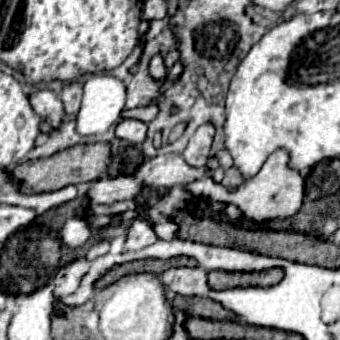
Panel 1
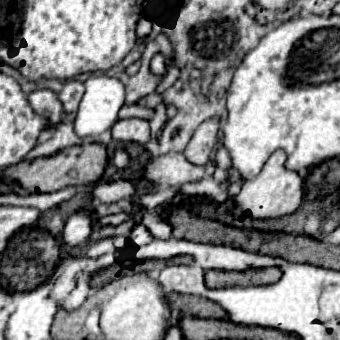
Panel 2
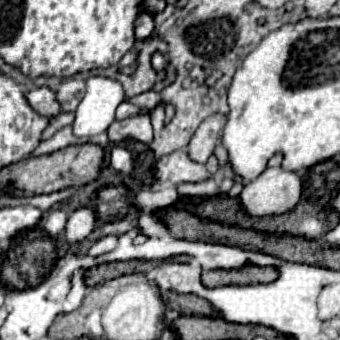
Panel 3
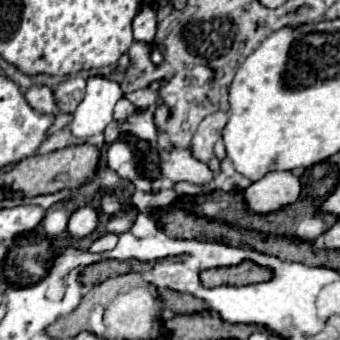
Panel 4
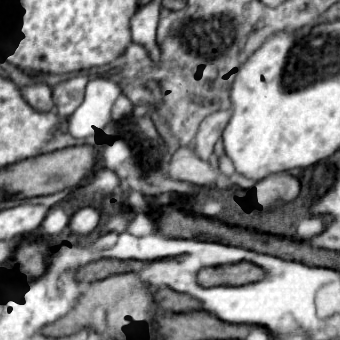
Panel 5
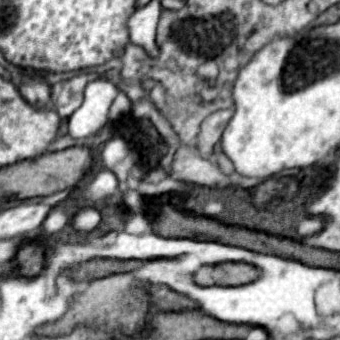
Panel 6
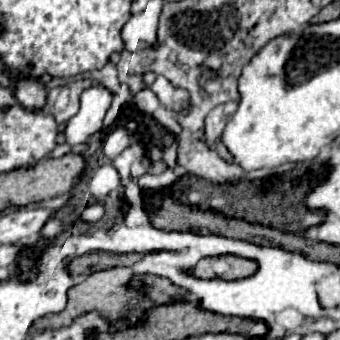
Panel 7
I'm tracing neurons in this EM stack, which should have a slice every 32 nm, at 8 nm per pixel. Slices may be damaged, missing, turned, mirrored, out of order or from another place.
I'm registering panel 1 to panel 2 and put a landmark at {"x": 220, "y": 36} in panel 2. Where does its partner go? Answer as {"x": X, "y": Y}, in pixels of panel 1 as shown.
{"x": 220, "y": 36}

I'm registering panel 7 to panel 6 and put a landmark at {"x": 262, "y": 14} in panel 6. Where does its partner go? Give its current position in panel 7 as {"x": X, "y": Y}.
{"x": 265, "y": 8}

